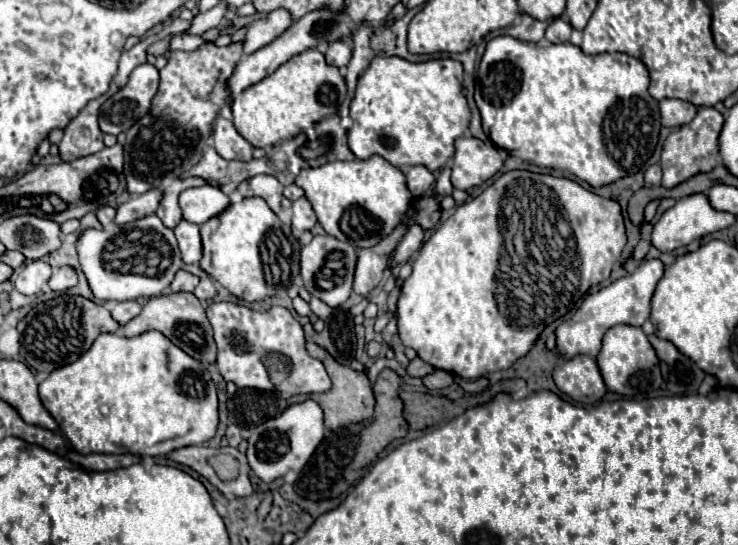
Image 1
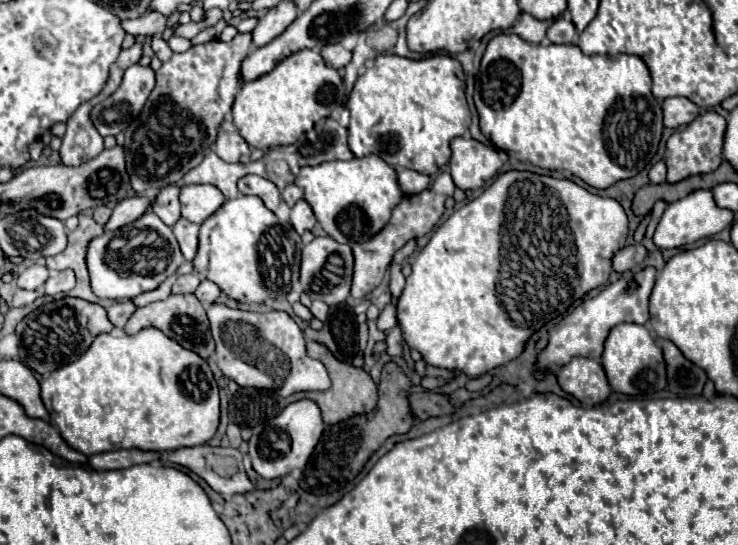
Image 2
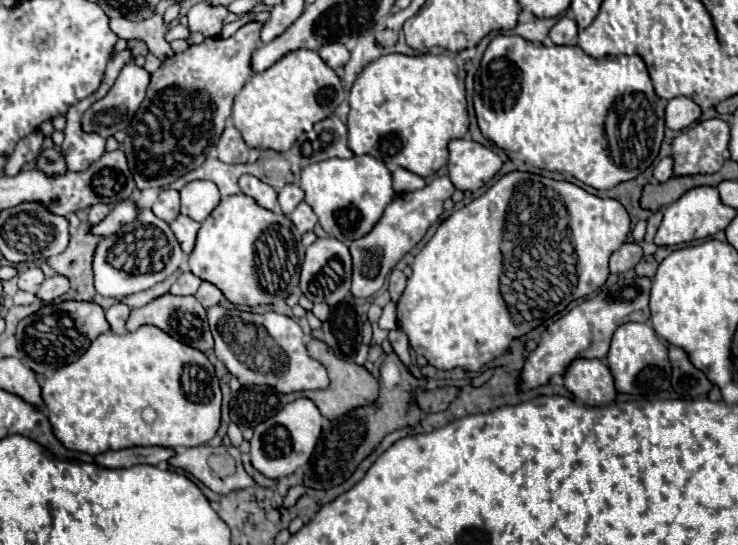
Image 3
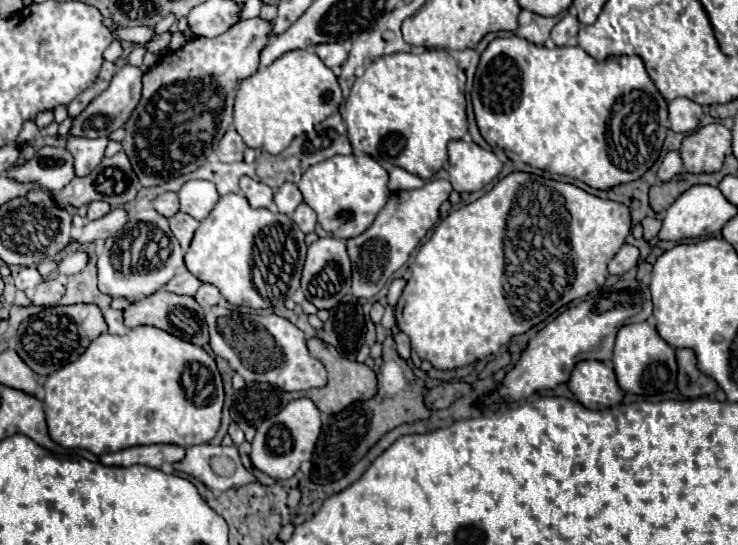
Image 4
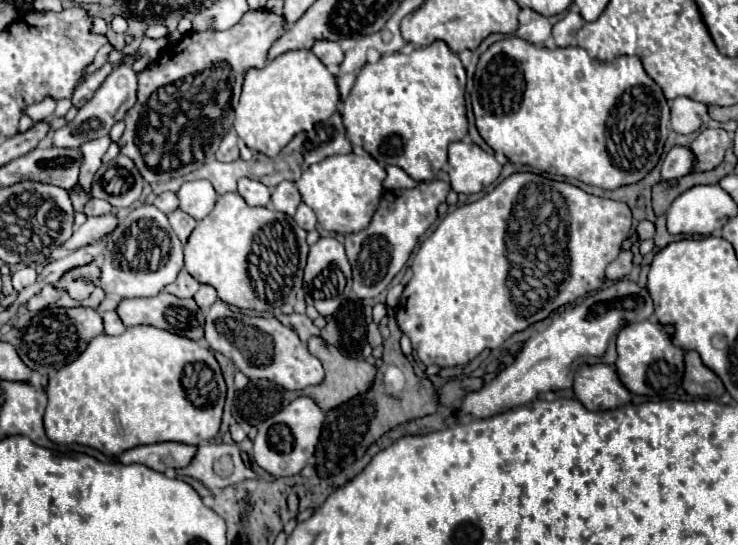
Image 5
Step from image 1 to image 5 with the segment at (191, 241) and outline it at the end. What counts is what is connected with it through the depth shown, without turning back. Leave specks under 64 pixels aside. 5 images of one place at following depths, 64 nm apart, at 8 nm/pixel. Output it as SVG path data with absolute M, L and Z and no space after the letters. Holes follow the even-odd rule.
M174 210L174 212L168 216L168 220L170 220L172 230L174 230L176 236L180 238L180 242L186 244L190 232L196 228L196 220L194 220L192 216L188 216L186 212L182 212L182 210Z

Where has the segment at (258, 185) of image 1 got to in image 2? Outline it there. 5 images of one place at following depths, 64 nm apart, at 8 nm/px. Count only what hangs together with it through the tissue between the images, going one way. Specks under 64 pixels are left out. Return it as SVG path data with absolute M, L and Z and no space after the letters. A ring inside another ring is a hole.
M244 176L238 180L238 190L240 194L252 194L252 196L258 196L266 208L270 210L276 210L278 204L280 204L280 192L278 188L266 180L266 178L260 178L260 176Z

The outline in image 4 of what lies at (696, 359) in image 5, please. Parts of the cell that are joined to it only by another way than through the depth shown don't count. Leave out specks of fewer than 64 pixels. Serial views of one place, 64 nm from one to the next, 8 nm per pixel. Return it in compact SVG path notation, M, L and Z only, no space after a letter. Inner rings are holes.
M676 350L678 358L678 390L686 398L702 398L702 396L712 396L718 392L718 384L714 378L706 376L696 362L694 350Z

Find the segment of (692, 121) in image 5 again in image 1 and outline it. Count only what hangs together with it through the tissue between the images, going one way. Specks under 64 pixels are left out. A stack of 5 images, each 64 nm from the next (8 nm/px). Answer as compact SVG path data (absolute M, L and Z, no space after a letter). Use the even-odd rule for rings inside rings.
M662 100L660 102L660 114L662 114L662 126L676 128L688 124L696 116L696 106L686 100Z

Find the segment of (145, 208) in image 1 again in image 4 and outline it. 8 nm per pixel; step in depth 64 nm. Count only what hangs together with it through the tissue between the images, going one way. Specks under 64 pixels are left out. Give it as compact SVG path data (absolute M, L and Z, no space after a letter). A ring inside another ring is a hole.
M116 208L116 210L110 210L106 216L98 218L98 220L90 220L84 228L82 228L82 234L76 238L80 244L86 244L86 242L94 242L94 240L104 240L112 234L116 234L116 230L120 230L120 226L124 226L126 222L126 212L122 208Z

